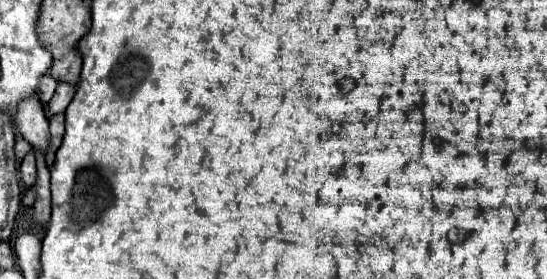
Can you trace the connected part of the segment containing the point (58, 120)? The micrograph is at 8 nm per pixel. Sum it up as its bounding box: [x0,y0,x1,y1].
[46,113,65,167]

